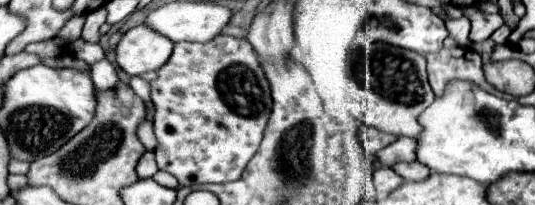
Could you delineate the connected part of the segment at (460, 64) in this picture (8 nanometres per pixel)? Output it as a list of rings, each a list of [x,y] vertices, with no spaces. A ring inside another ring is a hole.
[[[442,48],[436,54],[428,54],[428,80],[436,96],[444,92],[446,82],[450,80],[470,80],[490,94],[498,94],[484,78],[482,58],[470,48]]]

